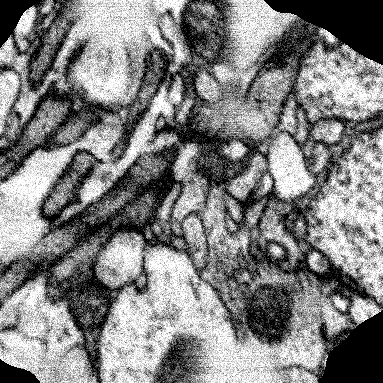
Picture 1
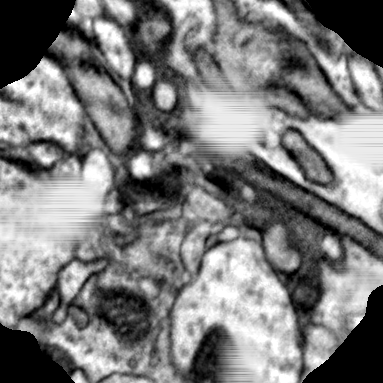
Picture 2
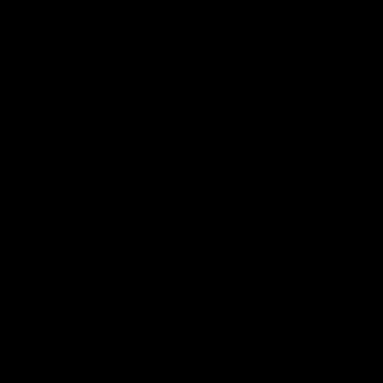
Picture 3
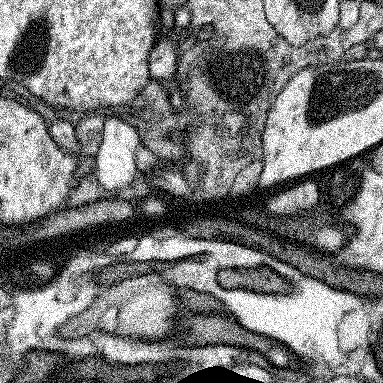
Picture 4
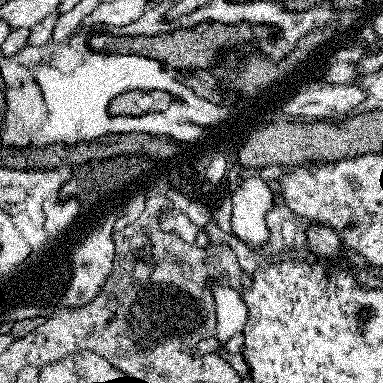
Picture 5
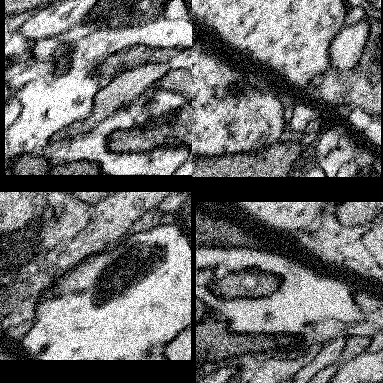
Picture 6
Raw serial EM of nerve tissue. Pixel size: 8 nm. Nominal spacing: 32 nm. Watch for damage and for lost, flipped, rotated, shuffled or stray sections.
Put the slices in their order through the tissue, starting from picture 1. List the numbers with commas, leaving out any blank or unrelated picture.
1, 4, 2, 5, 6

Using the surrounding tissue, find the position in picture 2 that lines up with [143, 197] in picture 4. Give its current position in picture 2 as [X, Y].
[128, 171]

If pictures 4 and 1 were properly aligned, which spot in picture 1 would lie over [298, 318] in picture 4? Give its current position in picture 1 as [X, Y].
[24, 201]

